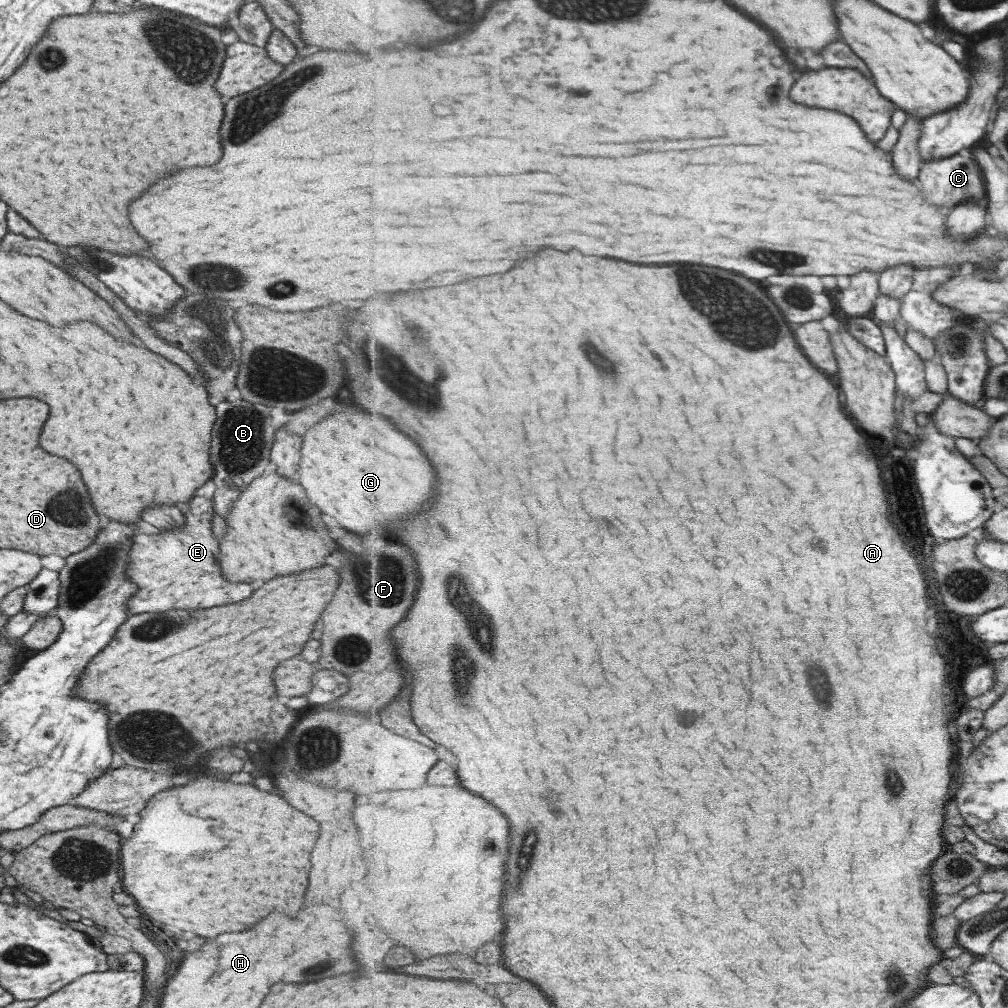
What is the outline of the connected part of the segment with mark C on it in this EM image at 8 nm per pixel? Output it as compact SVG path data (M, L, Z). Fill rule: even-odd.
M966 152L957 153L950 157L941 157L940 159L928 160L927 162L923 163L918 179L924 186L924 194L927 194L929 202L933 202L933 204L939 204L939 206L947 206L947 208L951 208L951 206L955 206L955 204L959 204L959 202L969 202L969 198L973 198L973 200L977 200L977 202L981 200L979 203L988 203L984 173L981 172L981 168L978 166L978 163L974 161L972 156Z

